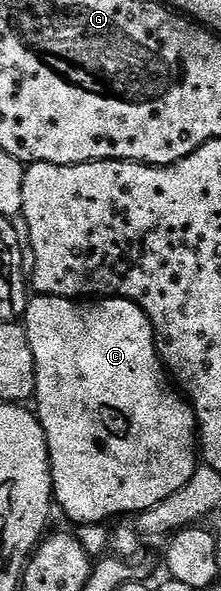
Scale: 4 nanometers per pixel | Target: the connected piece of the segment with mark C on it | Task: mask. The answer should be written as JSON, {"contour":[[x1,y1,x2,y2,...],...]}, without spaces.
{"contour":[[38,294,26,305,24,323,26,326,26,333,28,334,28,342,32,346,32,358,34,359,34,369,36,370,36,386,34,387,36,401,38,400,36,415,38,421,42,423,42,429,46,435,46,445,50,451,50,477,54,479,54,500,56,501,57,507,58,504,62,507,62,512,68,519,75,520,75,525,81,526,83,524,102,524,103,522,107,522,106,520,112,519,113,516,126,516,129,512,131,512,131,514,137,514,144,510,148,510,152,506,156,506,156,502,164,502,164,498,168,498,168,494,176,494,176,490,180,490,180,486,184,486,190,481,194,469,199,467,200,464,198,419,194,416,194,410,190,407,189,400,186,399,181,391,176,390,161,358,158,357,158,347,154,341,154,328,150,325,150,320,144,314,144,310,140,310,140,306,136,306,132,302,128,302,121,298,71,298,69,296,43,296]]}

